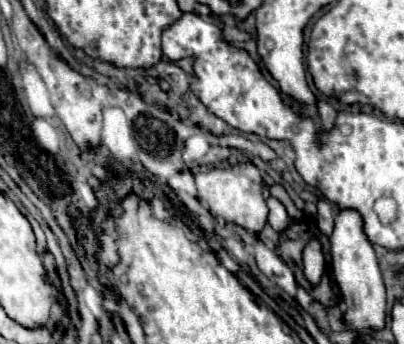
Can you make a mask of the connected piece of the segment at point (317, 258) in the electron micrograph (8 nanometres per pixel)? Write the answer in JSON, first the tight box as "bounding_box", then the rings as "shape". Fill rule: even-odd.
{"bounding_box":[304,240,324,284],"shape":[[[310,240],[304,248],[304,276],[310,284],[318,284],[324,272],[324,254],[318,240]]]}

